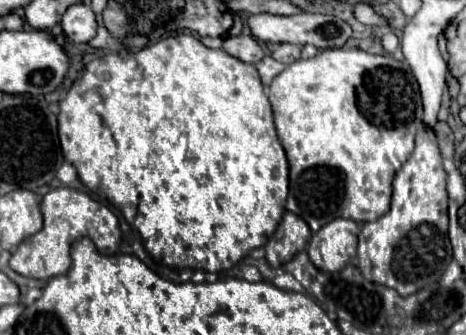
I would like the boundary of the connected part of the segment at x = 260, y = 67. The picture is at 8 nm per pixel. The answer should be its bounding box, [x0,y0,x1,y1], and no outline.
[255,55,285,87]

